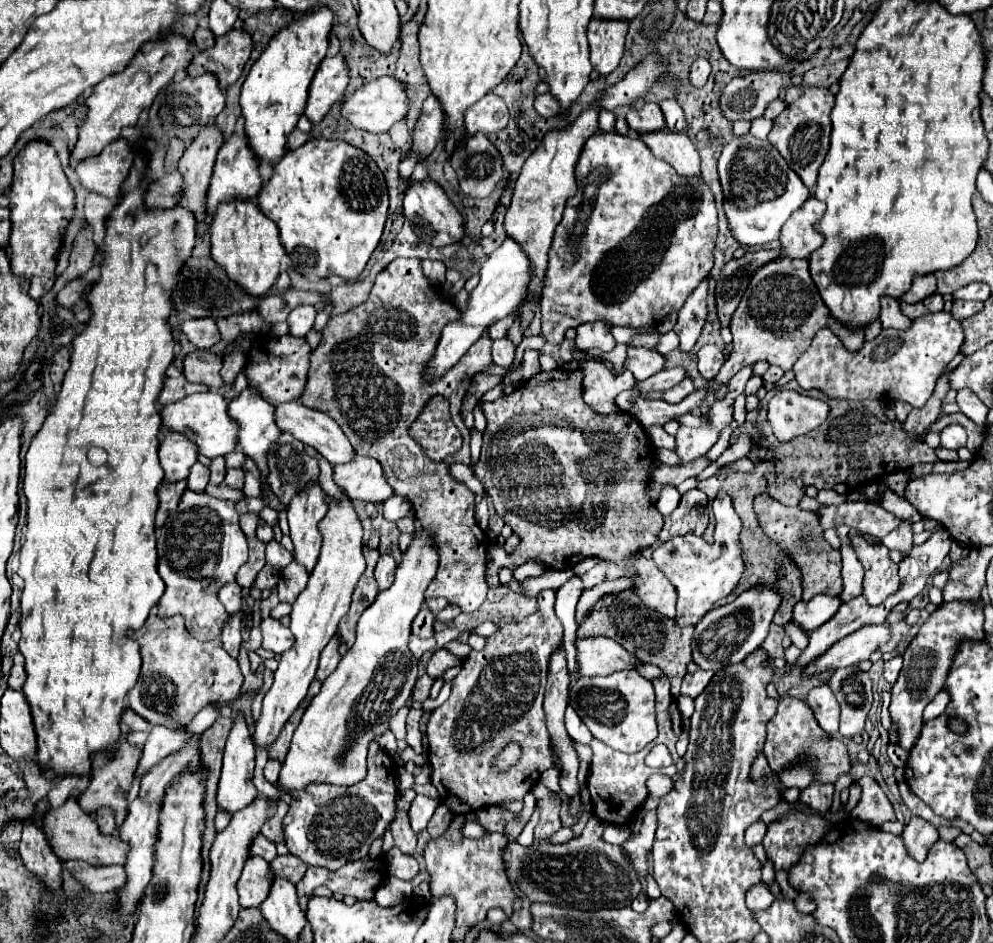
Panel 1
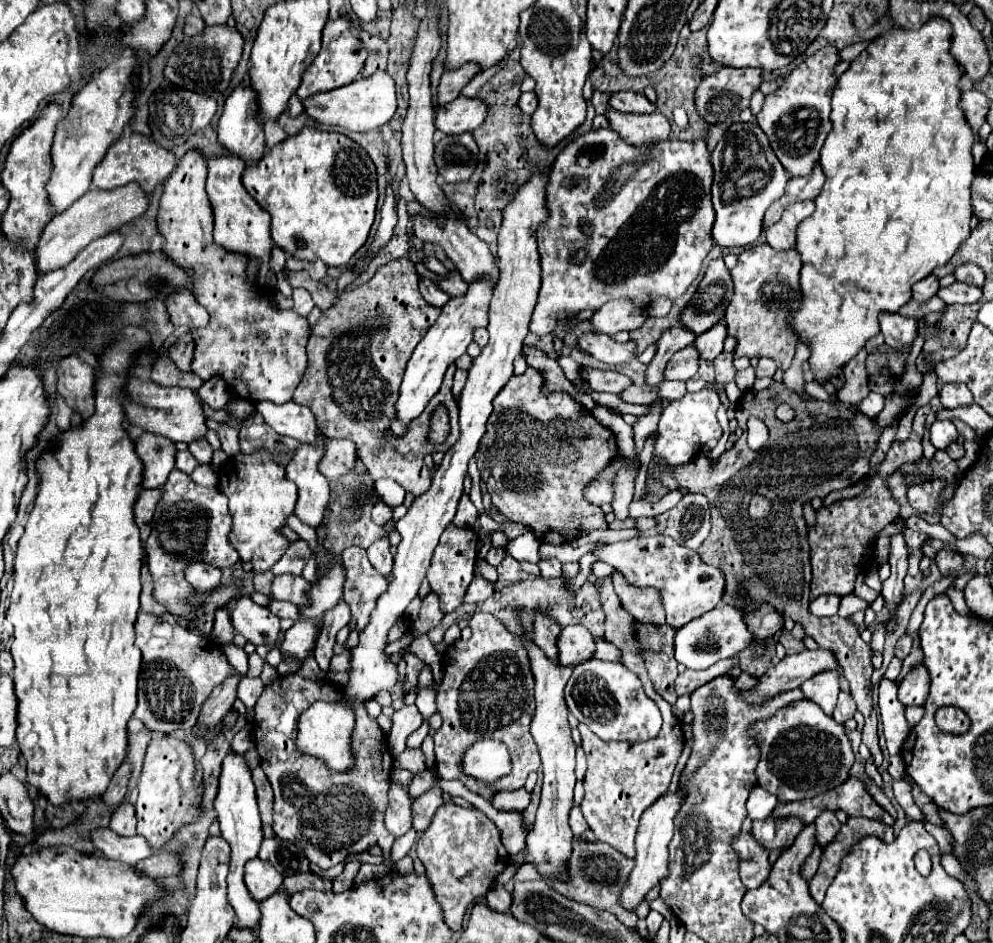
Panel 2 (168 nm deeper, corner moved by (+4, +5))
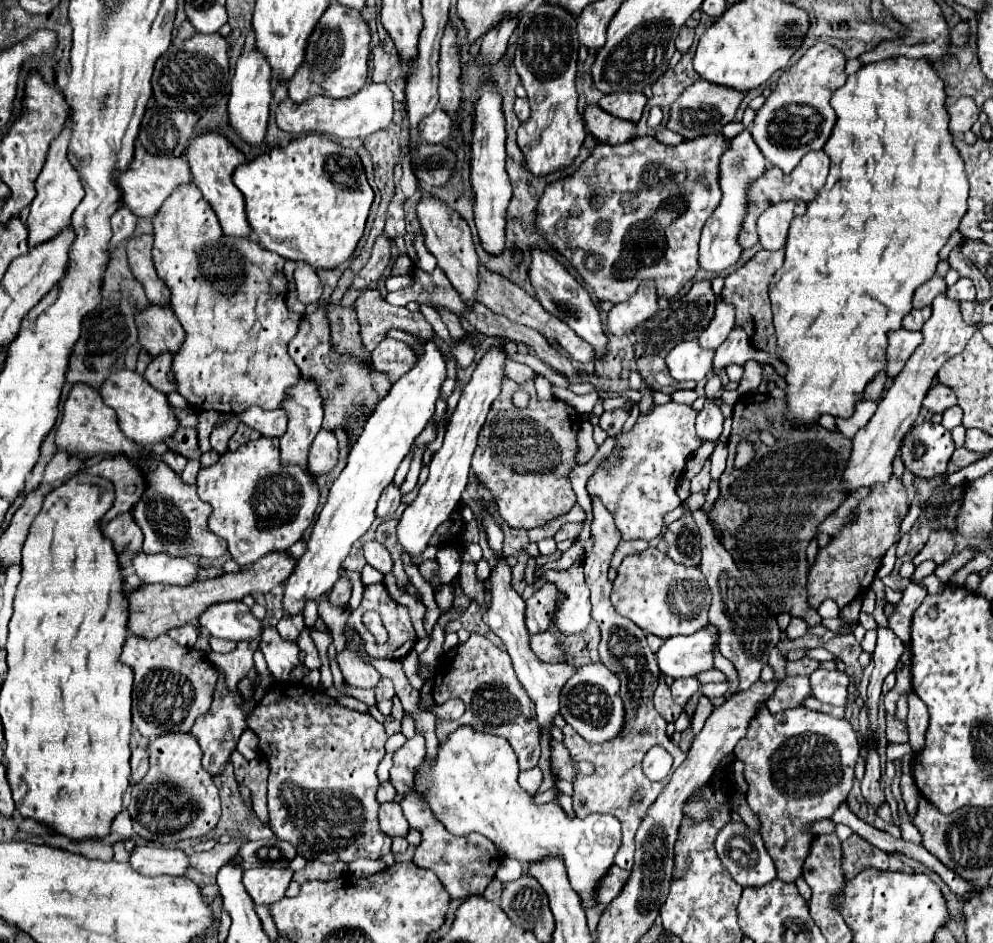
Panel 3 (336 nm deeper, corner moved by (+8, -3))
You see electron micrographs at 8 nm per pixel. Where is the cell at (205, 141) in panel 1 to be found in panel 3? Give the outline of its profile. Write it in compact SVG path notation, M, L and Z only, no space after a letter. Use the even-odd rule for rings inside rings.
M191 181L179 185L171 197L161 205L153 217L153 263L157 275L171 289L171 309L185 329L185 343L179 355L173 357L173 373L177 379L177 391L191 403L193 409L215 409L219 413L243 413L253 405L261 409L279 409L287 399L287 389L297 385L301 373L287 353L291 337L299 329L301 315L293 313L285 305L287 279L283 275L283 257L261 249L255 241L245 243L239 239L221 239L221 225L199 193L199 187Z

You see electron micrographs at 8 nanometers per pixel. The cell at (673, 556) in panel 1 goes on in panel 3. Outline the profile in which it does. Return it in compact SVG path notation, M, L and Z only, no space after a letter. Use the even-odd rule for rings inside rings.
M649 547L623 559L611 595L617 613L631 619L645 633L653 633L661 639L691 635L709 623L707 609L711 607L711 589L703 573L697 567L685 567L667 559L657 547Z

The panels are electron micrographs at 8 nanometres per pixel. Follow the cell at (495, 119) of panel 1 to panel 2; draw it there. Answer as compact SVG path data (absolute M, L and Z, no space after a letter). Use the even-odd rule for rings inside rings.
M459 95L455 101L439 105L435 113L435 129L445 135L459 135L465 131L475 131L487 115L487 105L479 99Z

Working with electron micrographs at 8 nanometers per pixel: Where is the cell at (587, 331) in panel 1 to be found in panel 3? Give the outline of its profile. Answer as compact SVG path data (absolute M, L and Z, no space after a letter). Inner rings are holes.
M643 283L637 293L625 303L615 305L607 315L607 333L613 337L627 337L637 325L653 317L657 311L657 291L653 283Z

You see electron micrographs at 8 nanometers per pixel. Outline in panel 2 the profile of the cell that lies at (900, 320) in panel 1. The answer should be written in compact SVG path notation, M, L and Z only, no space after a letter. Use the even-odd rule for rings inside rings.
M883 313L883 317L879 317L879 323L881 323L881 333L885 337L887 347L891 347L895 351L903 351L917 337L915 319L901 317L897 313Z

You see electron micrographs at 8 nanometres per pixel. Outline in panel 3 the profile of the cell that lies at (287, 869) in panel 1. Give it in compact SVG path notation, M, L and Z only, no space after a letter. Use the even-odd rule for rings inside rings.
M277 837L263 839L263 841L247 841L239 849L241 867L275 867L275 869L289 869L291 859L295 857L295 847L287 841L279 841Z

